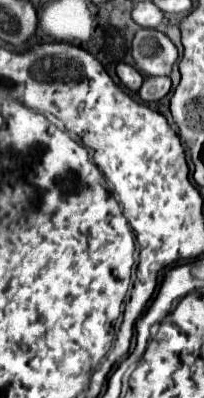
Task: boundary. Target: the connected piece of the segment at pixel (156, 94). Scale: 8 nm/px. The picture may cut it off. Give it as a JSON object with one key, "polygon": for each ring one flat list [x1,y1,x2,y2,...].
{"polygon":[[163,76,163,78,145,78,143,86,139,88,139,96,143,102,157,102,161,100,171,88,171,78]]}

